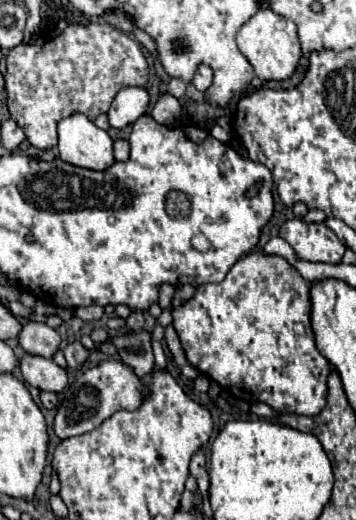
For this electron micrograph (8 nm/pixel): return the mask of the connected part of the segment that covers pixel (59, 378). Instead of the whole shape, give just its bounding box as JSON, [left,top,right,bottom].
[20,354,68,392]

